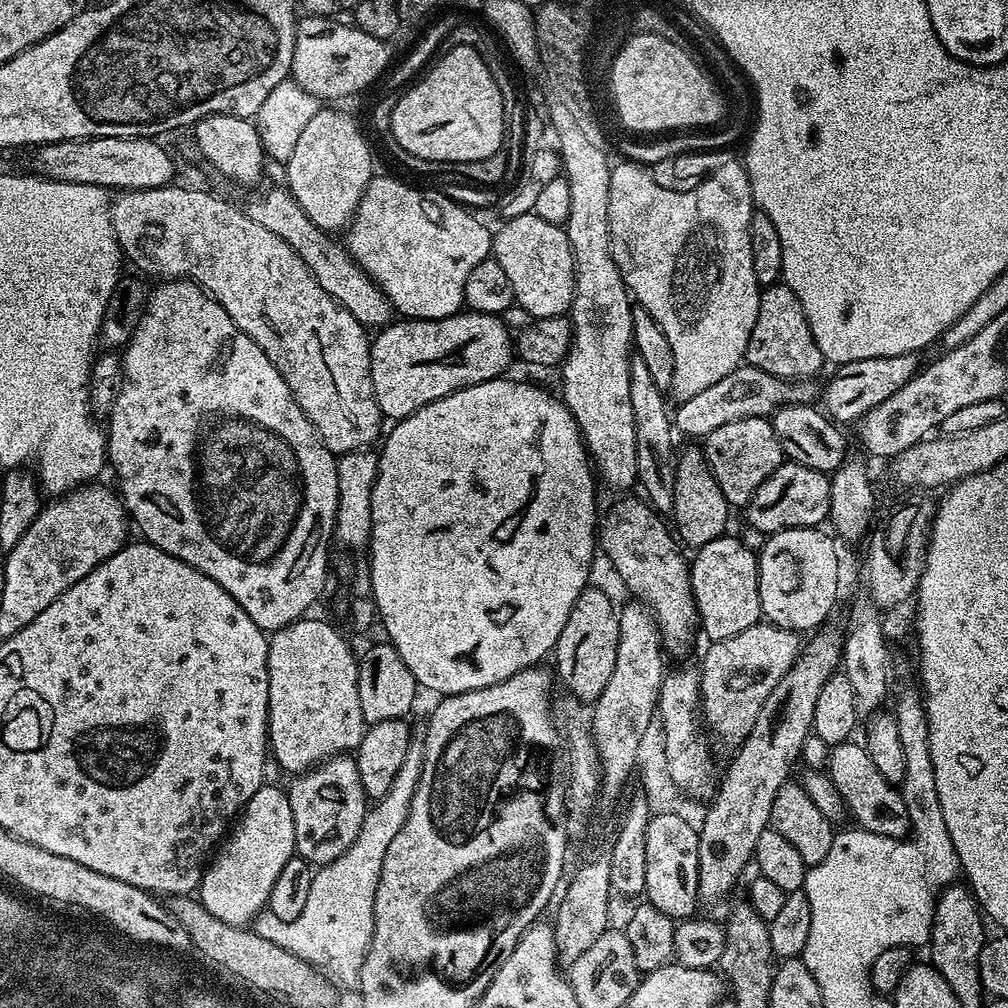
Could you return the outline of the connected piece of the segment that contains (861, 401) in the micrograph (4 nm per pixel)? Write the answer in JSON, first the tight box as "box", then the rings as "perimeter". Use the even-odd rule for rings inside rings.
{"box":[822,353,922,426],"perimeter":[[[917,353],[894,354],[890,358],[862,358],[858,362],[839,365],[836,372],[828,380],[828,385],[822,388],[822,408],[825,413],[837,425],[845,426],[851,422],[859,421],[861,416],[865,416],[874,406],[886,402],[890,394],[898,394],[906,382],[910,382],[912,377],[920,371],[922,367],[921,357]]]}

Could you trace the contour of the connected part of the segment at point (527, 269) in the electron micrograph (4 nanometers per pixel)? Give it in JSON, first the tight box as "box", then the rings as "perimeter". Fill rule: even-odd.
{"box":[491,211,576,320],"perimeter":[[[535,211],[504,220],[501,225],[492,237],[491,255],[510,278],[515,303],[537,320],[565,315],[571,309],[576,285],[567,231],[559,224],[538,218]]]}

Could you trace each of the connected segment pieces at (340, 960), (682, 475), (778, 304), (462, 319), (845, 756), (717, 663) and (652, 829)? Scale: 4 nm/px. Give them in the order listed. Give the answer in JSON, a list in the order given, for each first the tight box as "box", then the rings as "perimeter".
[{"box":[254,738,424,985],"perimeter":[[[414,738],[406,750],[402,766],[398,766],[393,785],[381,800],[369,807],[362,830],[350,850],[346,850],[342,858],[319,865],[313,871],[310,894],[298,918],[283,921],[265,910],[254,921],[255,931],[262,938],[290,950],[292,954],[298,954],[298,958],[310,962],[337,985],[355,985],[359,981],[362,962],[374,934],[374,896],[378,894],[378,882],[382,878],[382,862],[386,862],[386,850],[410,814],[410,804],[418,790],[423,761],[424,741]]]},{"box":[671,447,730,550],"perimeter":[[[699,447],[688,448],[684,453],[679,453],[676,462],[676,477],[674,478],[674,506],[671,515],[676,516],[676,524],[674,523],[674,532],[677,537],[685,545],[689,544],[692,550],[706,546],[706,542],[714,542],[714,538],[725,535],[728,524],[728,511],[730,505],[728,500],[722,494],[722,490],[718,486],[718,482],[714,478],[714,474],[710,470],[708,461],[704,458],[704,453]]]},{"box":[744,282,825,380],"perimeter":[[[777,282],[761,291],[758,318],[754,318],[754,330],[744,359],[751,367],[783,380],[806,380],[815,377],[820,367],[825,367],[822,350],[818,350],[814,334],[810,334],[802,302],[798,302],[794,290],[790,290],[787,284]]]},{"box":[370,310,514,422],"perimeter":[[[461,310],[441,320],[400,318],[379,329],[375,335],[370,340],[370,374],[381,417],[388,419],[389,416],[392,422],[404,420],[414,414],[414,410],[466,386],[503,377],[514,361],[514,336],[503,319],[471,310]]]},{"box":[826,742,909,838],"perimeter":[[[845,742],[835,745],[829,751],[826,771],[832,780],[847,815],[853,816],[855,823],[863,831],[882,834],[890,838],[904,838],[909,835],[908,811],[904,801],[900,799],[900,790],[897,785],[890,783],[874,766],[870,754],[864,748],[863,743]]]},{"box":[698,622,802,750],"perimeter":[[[761,622],[750,626],[750,630],[742,630],[742,634],[734,634],[734,638],[713,640],[707,645],[704,661],[698,664],[700,674],[700,707],[702,720],[708,728],[724,744],[729,744],[732,750],[739,748],[750,734],[770,690],[782,682],[782,678],[790,669],[793,662],[800,657],[802,651],[801,633],[793,632],[790,628],[780,628],[777,624]]]},{"box":[643,814,698,918],"perimeter":[[[656,814],[648,821],[646,830],[646,882],[643,895],[662,914],[673,918],[688,918],[698,905],[698,838],[697,829],[691,828],[678,814]]]}]

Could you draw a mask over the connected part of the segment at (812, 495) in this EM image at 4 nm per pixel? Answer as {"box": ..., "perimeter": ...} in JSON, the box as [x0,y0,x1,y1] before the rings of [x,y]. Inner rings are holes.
{"box":[743,462,831,534],"perimeter":[[[785,462],[754,490],[750,502],[743,509],[744,516],[752,528],[763,534],[781,532],[787,528],[814,528],[828,520],[830,510],[831,479],[818,470],[810,470],[810,466]]]}

